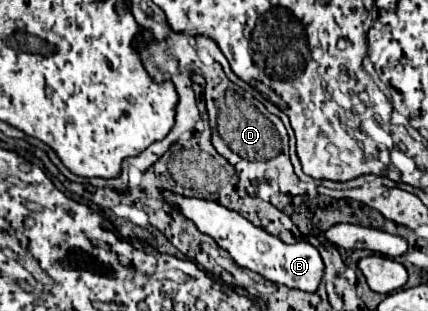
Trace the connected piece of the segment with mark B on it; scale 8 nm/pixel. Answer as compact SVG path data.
M162 189L160 193L162 193L162 199L172 209L182 211L182 215L186 219L190 219L198 227L198 231L210 235L220 247L224 247L240 267L256 271L262 277L266 277L274 283L292 287L292 289L302 289L302 291L316 291L318 289L318 283L320 283L320 277L322 277L322 271L324 271L324 263L322 263L322 257L320 257L318 249L312 247L310 243L298 241L298 243L286 245L278 237L268 235L260 227L254 227L242 215L238 215L236 211L226 209L224 205L220 205L216 201L182 197L182 195L178 195L174 191L168 191L168 189Z

